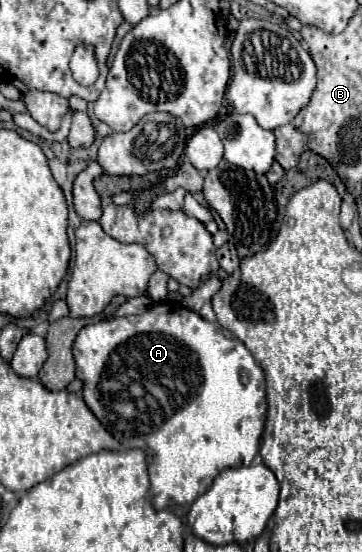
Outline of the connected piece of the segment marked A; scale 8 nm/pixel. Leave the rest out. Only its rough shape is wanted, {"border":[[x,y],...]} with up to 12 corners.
{"border":[[171,302],[87,324],[83,400],[155,510],[249,466],[265,374]]}

